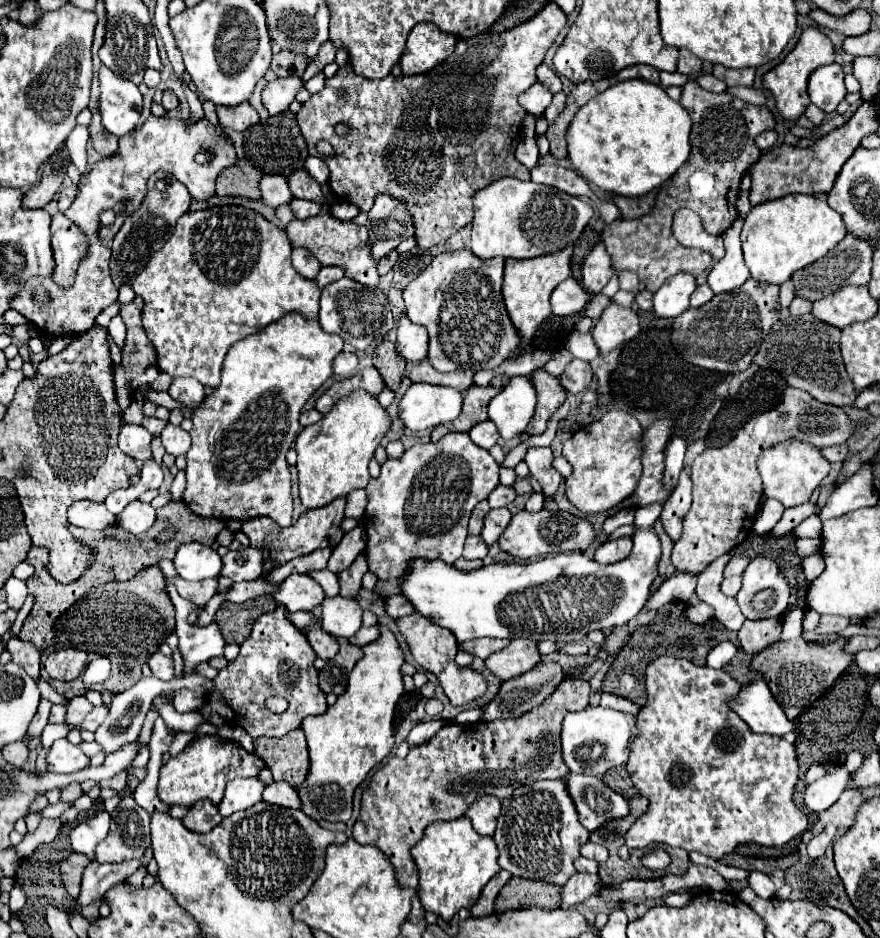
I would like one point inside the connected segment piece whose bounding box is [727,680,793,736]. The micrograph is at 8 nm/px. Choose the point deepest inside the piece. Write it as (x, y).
(754, 703)

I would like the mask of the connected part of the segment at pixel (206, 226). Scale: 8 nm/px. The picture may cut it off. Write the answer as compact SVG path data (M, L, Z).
M227 204L185 212L185 216L177 220L173 236L149 258L131 284L145 304L143 328L155 346L159 370L167 372L171 378L191 376L207 388L217 388L225 354L235 342L261 332L267 324L293 310L307 318L317 318L321 290L313 280L307 280L293 270L291 250L285 230L267 222L251 208Z

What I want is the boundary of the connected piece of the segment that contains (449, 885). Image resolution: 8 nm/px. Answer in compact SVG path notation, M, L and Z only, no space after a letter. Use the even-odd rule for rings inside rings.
M467 816L453 822L429 824L423 838L411 848L411 856L419 872L421 904L427 912L433 912L443 920L451 920L461 908L471 908L483 886L501 870L493 838L477 834Z

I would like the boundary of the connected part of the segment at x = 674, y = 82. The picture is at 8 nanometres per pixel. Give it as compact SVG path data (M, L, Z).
M661 72L661 84L667 86L683 86L687 82L685 76L681 76L679 72Z

